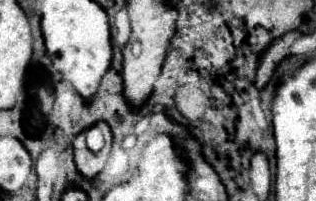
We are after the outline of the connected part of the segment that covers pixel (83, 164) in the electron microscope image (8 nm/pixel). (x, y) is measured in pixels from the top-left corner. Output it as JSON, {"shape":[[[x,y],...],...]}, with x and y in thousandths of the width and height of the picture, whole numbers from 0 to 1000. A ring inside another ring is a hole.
{"shape":[[[320,602],[313,632],[326,642],[326,672],[332,672],[332,731],[313,761],[275,751],[275,731],[269,731],[269,662],[244,672],[237,711],[231,711],[231,731],[237,731],[237,821],[244,821],[244,851],[269,891],[294,891],[294,881],[307,881],[307,861],[326,851],[332,801],[339,801],[345,751],[351,751],[351,652],[345,652],[345,622]]]}

